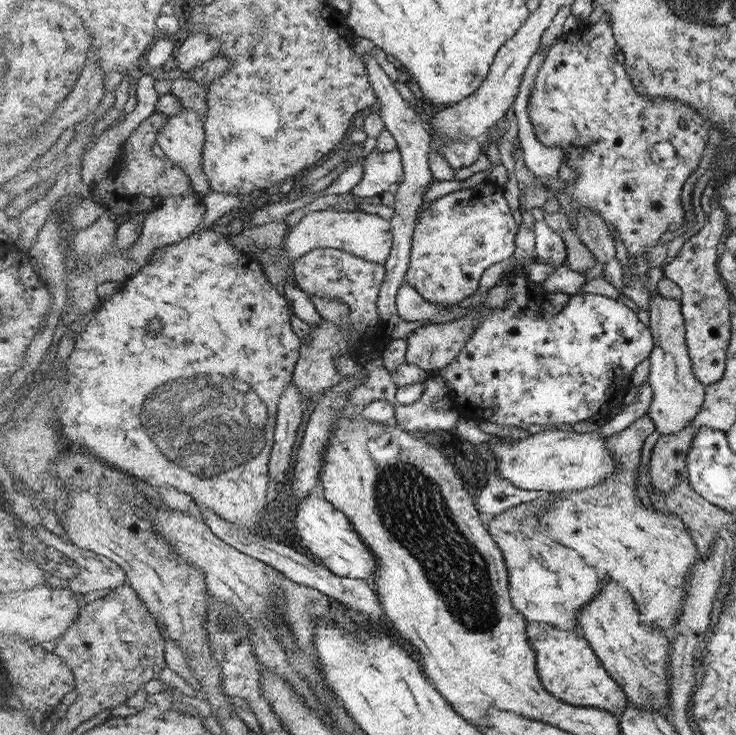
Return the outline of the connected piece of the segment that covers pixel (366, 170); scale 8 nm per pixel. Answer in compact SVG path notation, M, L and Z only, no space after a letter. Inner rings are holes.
M397 148L390 152L373 149L364 157L362 168L362 180L349 190L360 201L387 194L389 186L400 185L405 178L402 153Z

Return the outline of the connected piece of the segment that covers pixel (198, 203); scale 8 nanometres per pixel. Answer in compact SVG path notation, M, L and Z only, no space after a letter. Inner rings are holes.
M194 191L190 196L170 197L159 209L150 213L148 218L143 221L141 234L133 246L121 254L121 258L126 259L128 255L132 255L134 262L139 264L139 267L145 267L148 256L157 247L160 248L174 244L174 242L180 242L180 240L184 240L184 238L188 238L188 236L192 236L197 232L199 230L198 226L206 218L206 212L208 212L208 208L206 208L202 194L198 191Z

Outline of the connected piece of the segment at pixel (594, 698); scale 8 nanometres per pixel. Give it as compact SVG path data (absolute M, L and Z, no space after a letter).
M528 621L527 635L537 652L538 673L548 692L568 704L604 709L617 716L627 710L627 693L610 675L582 634L553 624Z

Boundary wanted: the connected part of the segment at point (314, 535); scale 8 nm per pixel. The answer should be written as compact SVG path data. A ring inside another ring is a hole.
M318 491L308 494L306 497L295 502L294 513L290 520L298 542L306 552L320 558L322 565L328 567L332 574L357 578L372 582L377 570L377 560L371 553L368 545L359 535L355 526L346 517L346 514L336 509L331 502L328 502Z

